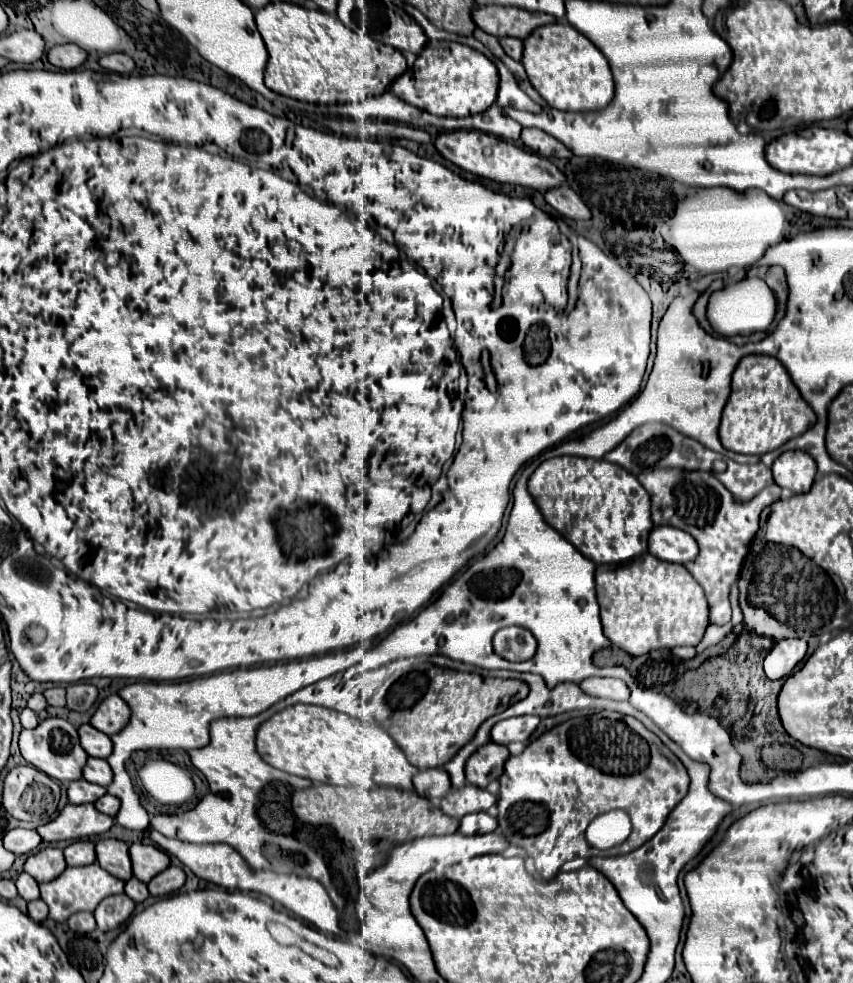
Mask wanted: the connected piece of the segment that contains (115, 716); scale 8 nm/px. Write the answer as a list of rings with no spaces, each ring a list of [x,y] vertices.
[[[109,695],[101,701],[95,715],[91,717],[91,725],[99,731],[107,733],[109,737],[119,733],[131,719],[131,709],[119,695]]]

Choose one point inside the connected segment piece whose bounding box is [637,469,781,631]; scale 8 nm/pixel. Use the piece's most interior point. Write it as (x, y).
(696, 502)

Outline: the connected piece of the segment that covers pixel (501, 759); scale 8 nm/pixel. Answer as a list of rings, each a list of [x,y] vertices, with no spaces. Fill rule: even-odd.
[[[497,743],[483,745],[479,751],[475,751],[469,757],[469,761],[465,765],[467,781],[477,787],[487,787],[489,775],[495,769],[501,769],[507,757],[509,757],[509,749],[505,745],[497,745]]]

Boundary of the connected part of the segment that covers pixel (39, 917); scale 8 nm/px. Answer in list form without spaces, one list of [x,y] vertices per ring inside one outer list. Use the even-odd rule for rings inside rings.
[[[37,899],[37,901],[29,903],[29,917],[31,919],[35,919],[37,923],[41,923],[41,921],[47,919],[47,915],[49,915],[49,911],[47,911],[47,905],[43,903],[43,899]]]

